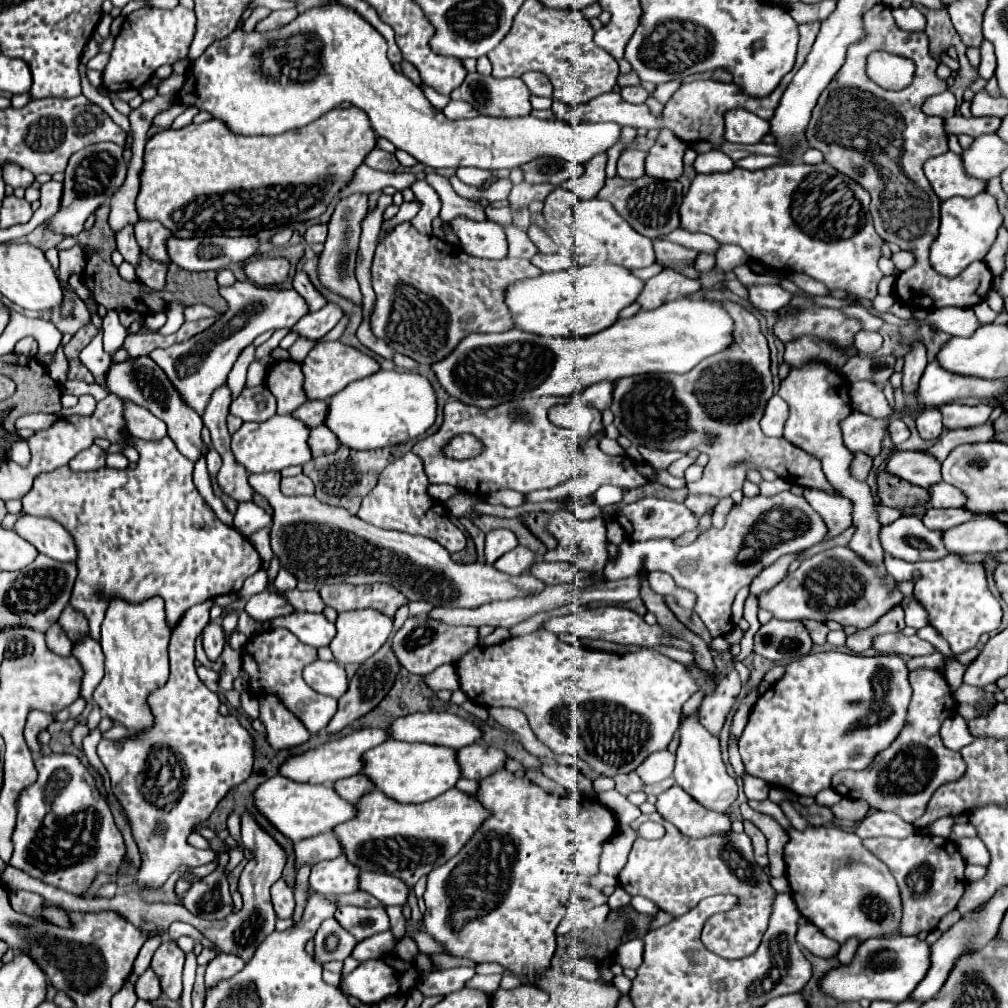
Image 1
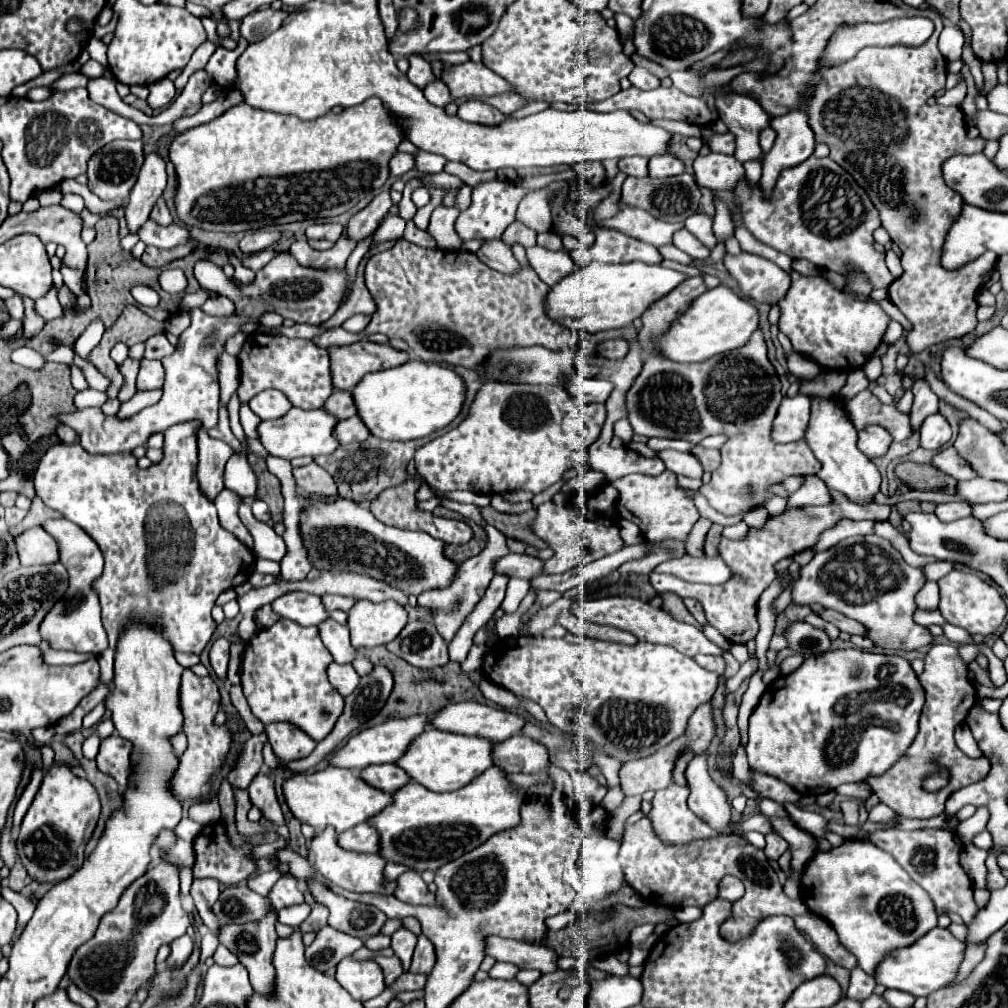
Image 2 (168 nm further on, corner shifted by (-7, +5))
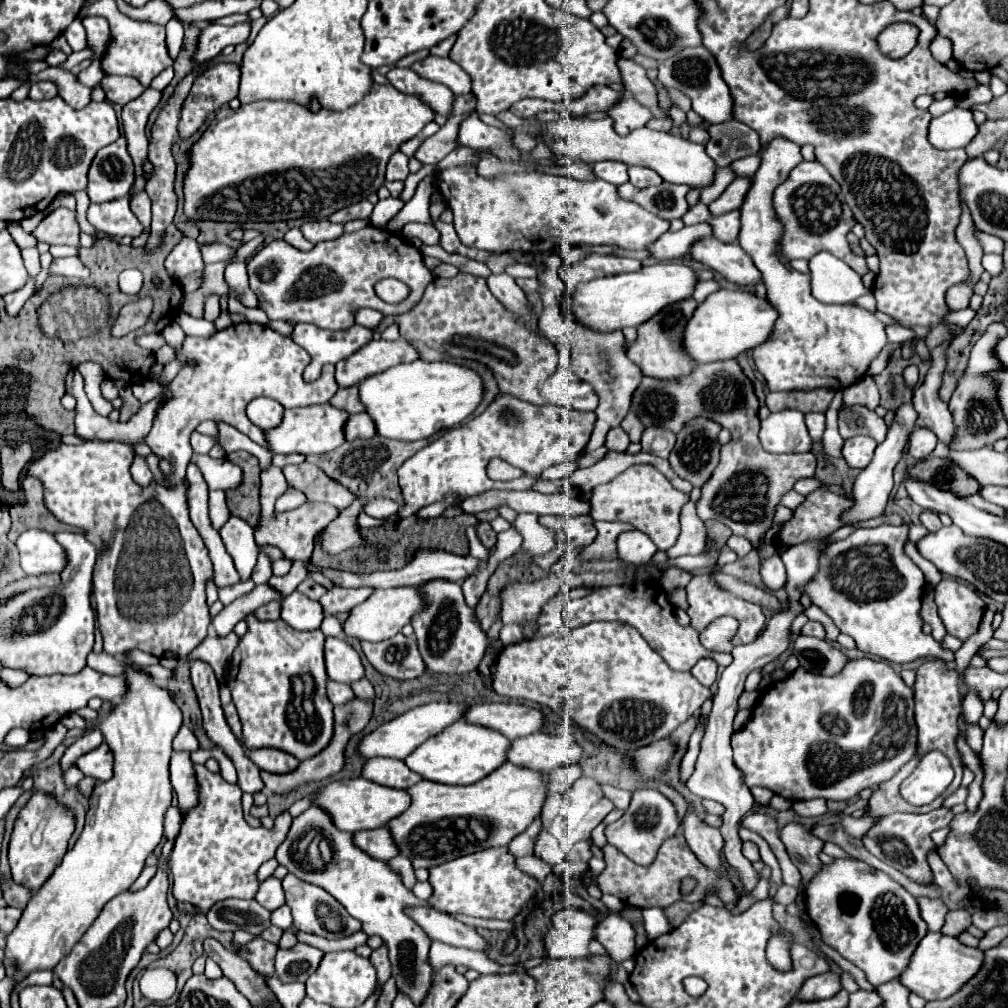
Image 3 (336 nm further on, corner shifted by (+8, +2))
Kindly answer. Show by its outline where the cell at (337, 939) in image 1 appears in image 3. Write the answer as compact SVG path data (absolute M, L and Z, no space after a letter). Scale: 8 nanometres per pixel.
M296 944L290 950L278 950L274 976L282 982L306 982L316 972L324 952L308 944Z

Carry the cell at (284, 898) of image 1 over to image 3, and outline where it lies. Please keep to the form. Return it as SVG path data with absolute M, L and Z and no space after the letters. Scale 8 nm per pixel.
M274 876L266 878L260 888L258 888L258 894L256 894L256 900L268 908L268 910L276 910L284 904L284 890L282 890L282 882Z

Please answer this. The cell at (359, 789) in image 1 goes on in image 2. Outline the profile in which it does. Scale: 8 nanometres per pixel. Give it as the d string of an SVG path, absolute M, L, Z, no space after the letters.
M393 763L369 765L359 773L359 777L363 777L363 781L367 781L367 785L373 785L375 789L383 789L385 793L393 793L409 783L407 773Z

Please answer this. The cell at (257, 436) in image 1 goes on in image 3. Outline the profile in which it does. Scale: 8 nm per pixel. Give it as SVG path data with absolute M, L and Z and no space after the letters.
M318 404L318 406L304 406L304 408L292 408L284 412L284 420L278 428L272 428L266 432L268 444L272 446L272 452L276 454L324 454L340 444L344 444L344 424L348 420L348 412L334 408L332 404Z

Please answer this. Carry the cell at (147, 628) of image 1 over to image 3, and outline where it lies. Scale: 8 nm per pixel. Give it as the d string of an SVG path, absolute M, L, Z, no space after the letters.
M128 670L126 680L128 680L128 694L124 696L124 702L114 706L110 716L100 724L100 732L104 734L108 746L114 752L114 778L108 782L100 782L94 788L90 796L90 808L86 812L86 826L80 838L76 840L74 848L66 852L62 864L54 870L54 874L32 896L32 900L22 912L18 926L8 936L8 944L4 950L6 952L4 966L8 976L16 976L16 980L22 980L32 970L50 970L64 956L68 956L72 946L96 920L104 904L132 886L132 882L140 876L144 868L146 856L154 852L154 848L162 840L164 812L172 802L168 762L172 756L172 738L182 726L182 712L172 702L166 690L152 684L152 678L148 674L140 670Z

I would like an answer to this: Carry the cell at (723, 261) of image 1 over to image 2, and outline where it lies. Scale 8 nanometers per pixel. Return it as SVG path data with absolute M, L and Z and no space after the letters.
M715 203L715 217L713 217L713 231L715 231L715 237L717 241L725 243L729 237L733 237L735 233L735 227L731 223L731 217L729 217L729 211L725 207L725 203Z

